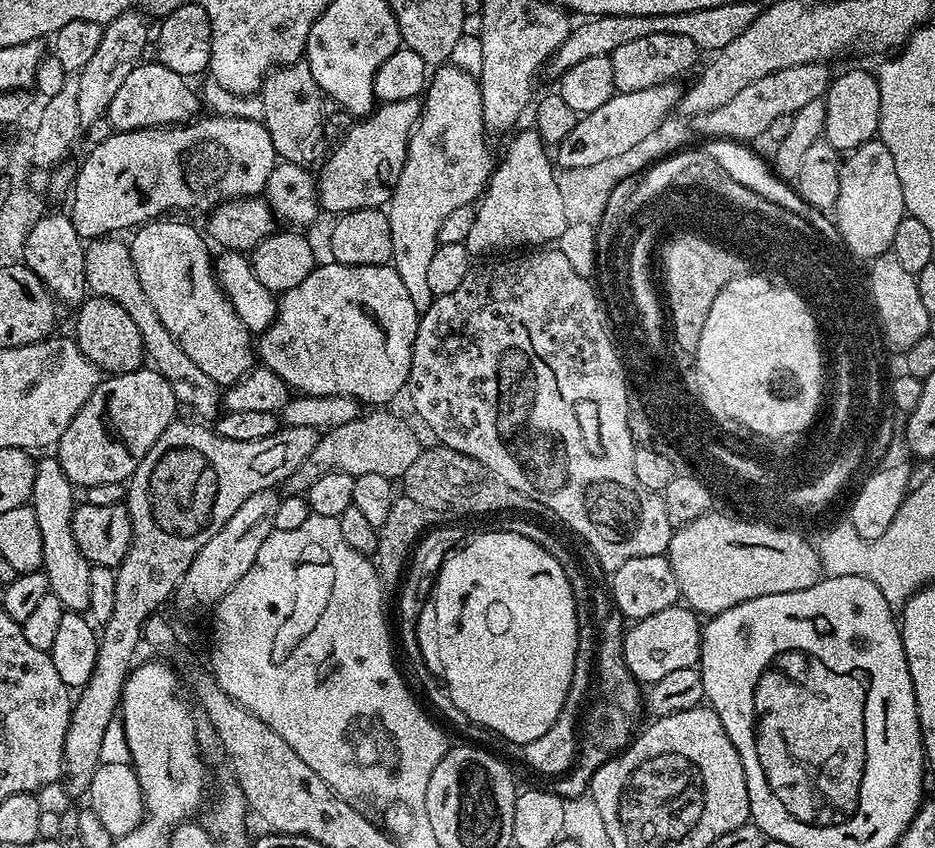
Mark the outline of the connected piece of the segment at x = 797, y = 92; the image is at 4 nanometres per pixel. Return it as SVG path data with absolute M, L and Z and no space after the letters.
M821 62L766 74L766 78L758 78L758 82L750 82L750 86L738 90L738 94L734 94L730 102L696 117L694 127L704 135L704 138L756 142L752 140L758 139L759 136L763 137L770 122L774 122L774 118L782 118L782 114L795 116L802 110L802 106L821 99L827 93L830 83L828 68L827 63Z

